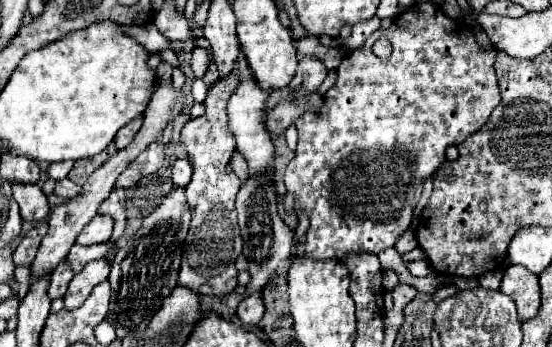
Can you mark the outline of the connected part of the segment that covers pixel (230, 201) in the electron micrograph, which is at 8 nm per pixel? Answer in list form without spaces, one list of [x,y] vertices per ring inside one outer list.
[[[233,72],[219,82],[215,82],[203,102],[205,114],[191,118],[181,128],[181,148],[189,154],[193,166],[191,182],[185,188],[187,204],[191,206],[191,230],[185,240],[183,260],[179,270],[179,284],[201,294],[229,294],[237,288],[237,270],[235,260],[241,254],[241,236],[237,226],[235,196],[241,188],[241,182],[235,174],[227,174],[225,166],[229,164],[235,152],[235,138],[227,128],[225,102],[239,84],[239,76]]]

